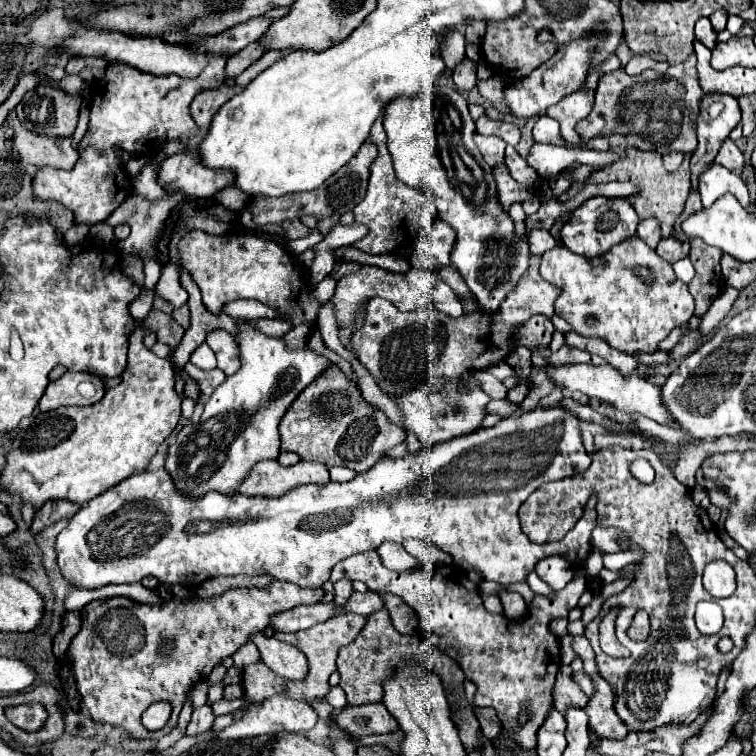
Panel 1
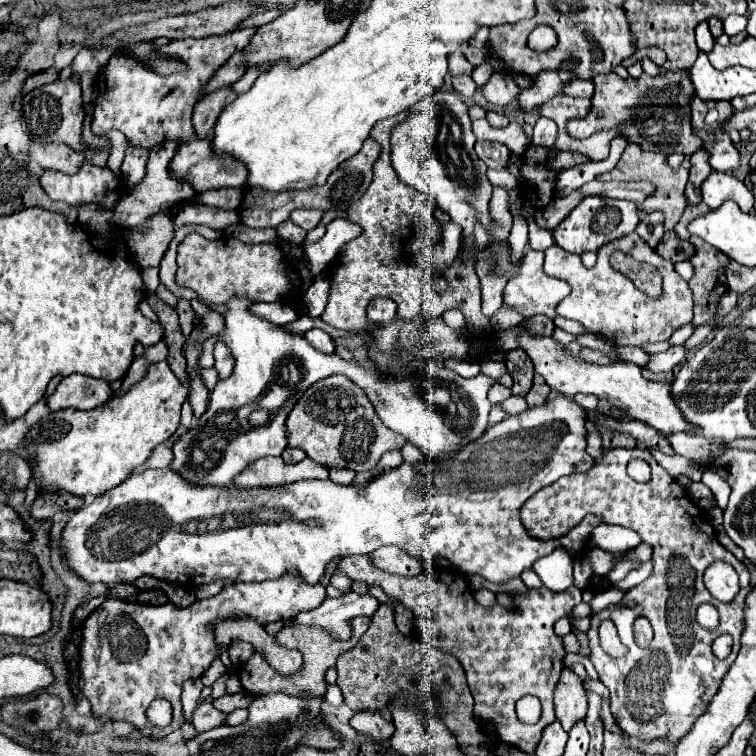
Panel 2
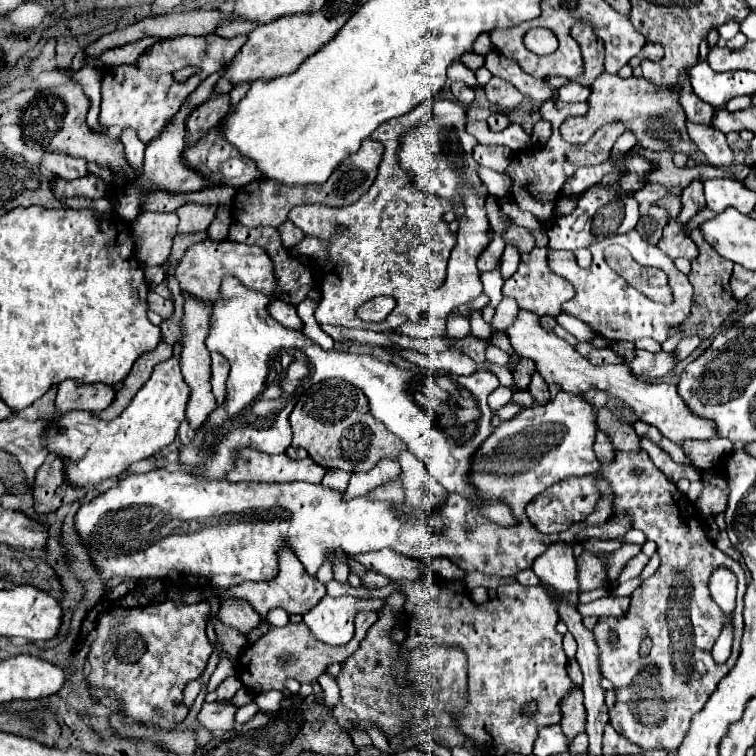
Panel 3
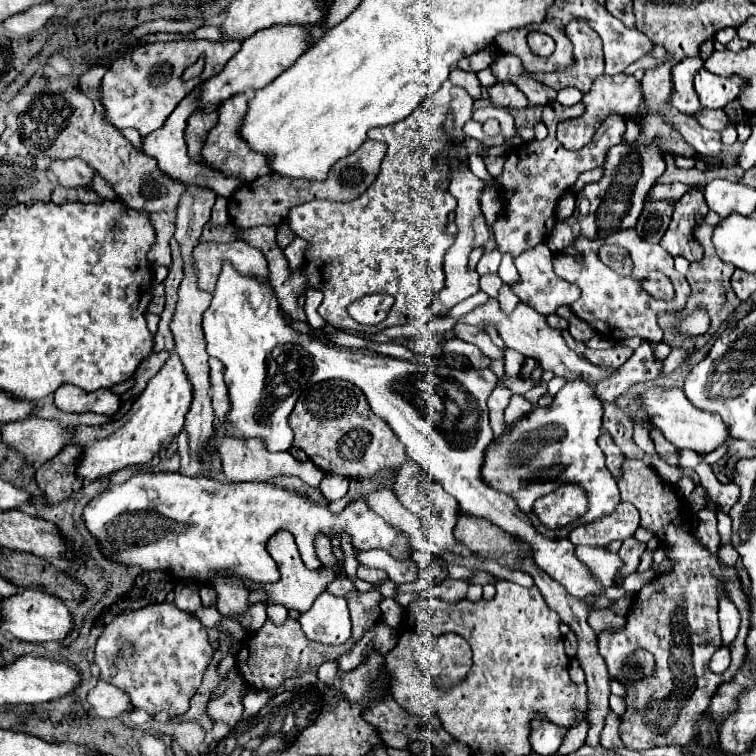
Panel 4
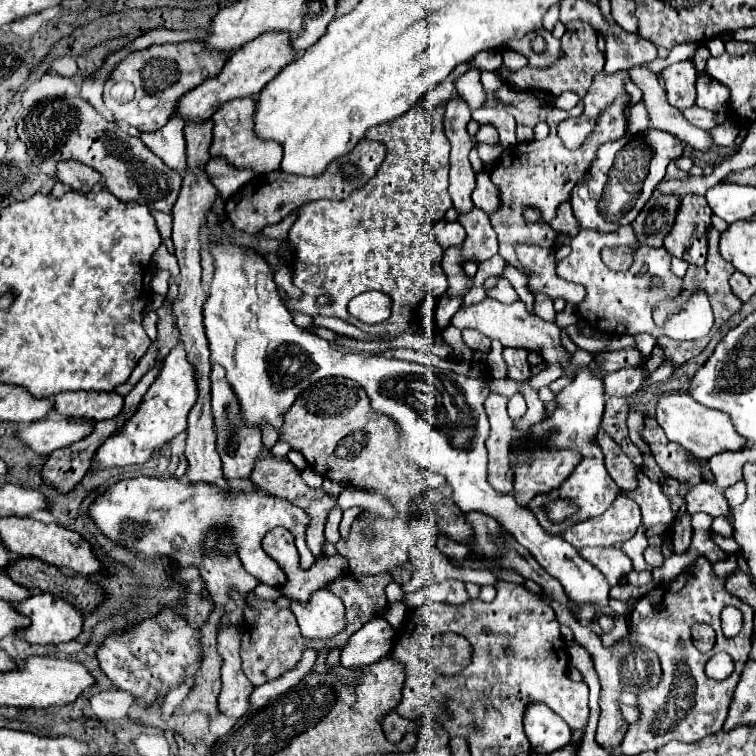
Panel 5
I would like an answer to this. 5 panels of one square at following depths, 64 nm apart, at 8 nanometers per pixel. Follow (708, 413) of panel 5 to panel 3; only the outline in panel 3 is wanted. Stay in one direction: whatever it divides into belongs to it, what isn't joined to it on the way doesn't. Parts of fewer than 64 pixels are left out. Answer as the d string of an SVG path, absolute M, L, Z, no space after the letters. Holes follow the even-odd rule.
M520 310L514 324L504 330L508 336L514 352L522 358L532 358L536 362L538 372L544 376L546 382L556 382L566 392L588 392L590 388L606 390L610 396L624 400L634 408L634 412L640 416L640 420L654 424L664 438L672 440L674 444L684 444L688 440L712 440L716 438L716 428L712 420L706 420L702 416L696 416L690 412L688 404L684 404L682 396L678 394L678 388L672 384L660 384L660 382L644 382L636 378L626 364L610 364L610 366L594 366L584 356L580 356L566 340L558 338L554 332L548 332L540 326L540 316L534 316L534 312Z

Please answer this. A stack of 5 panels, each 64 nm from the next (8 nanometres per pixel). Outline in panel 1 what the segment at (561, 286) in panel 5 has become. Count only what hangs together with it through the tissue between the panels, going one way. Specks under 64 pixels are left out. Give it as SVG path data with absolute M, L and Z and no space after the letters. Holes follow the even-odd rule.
M530 256L530 268L526 276L518 280L516 290L502 302L494 314L474 312L462 318L450 318L442 312L400 312L392 302L384 298L372 298L366 304L364 326L352 336L352 348L358 360L370 370L378 386L390 396L414 388L418 378L424 376L450 376L460 378L464 370L484 370L498 360L504 360L512 346L514 330L534 314L554 316L554 302L560 296L560 288L542 280L538 272L540 256Z

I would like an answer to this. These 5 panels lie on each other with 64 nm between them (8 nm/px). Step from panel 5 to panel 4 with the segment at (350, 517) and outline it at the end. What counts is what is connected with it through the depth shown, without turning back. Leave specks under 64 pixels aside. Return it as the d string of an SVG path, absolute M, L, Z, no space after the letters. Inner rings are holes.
M344 535L341 539L341 549L344 553L344 572L350 581L357 579L356 570L358 562L356 560L356 552L353 550L350 539Z

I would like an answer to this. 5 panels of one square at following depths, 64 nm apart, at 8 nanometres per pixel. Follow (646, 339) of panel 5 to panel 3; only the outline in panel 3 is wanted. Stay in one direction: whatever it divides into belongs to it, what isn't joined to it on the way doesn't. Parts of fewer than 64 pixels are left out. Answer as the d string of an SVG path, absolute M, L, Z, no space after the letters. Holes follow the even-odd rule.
M638 350L634 360L626 362L626 366L638 378L644 378L644 376L662 378L662 376L666 376L674 368L674 354L666 354L666 352L650 354L646 350ZM592 388L590 392L586 392L584 394L584 398L590 402L590 404L594 404L594 408L598 410L598 408L604 408L606 406L606 402L608 402L608 392L602 392L602 390L598 390L598 388Z

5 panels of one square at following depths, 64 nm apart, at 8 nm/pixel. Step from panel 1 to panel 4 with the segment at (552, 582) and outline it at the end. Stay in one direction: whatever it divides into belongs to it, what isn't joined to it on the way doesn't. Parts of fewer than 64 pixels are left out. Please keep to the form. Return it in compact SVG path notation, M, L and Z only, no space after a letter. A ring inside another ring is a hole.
M230 262L222 264L222 272L218 276L216 288L212 292L212 302L204 312L204 334L208 344L208 354L218 358L224 364L224 380L230 390L232 410L226 426L216 424L218 432L214 436L214 446L220 444L224 434L252 438L258 436L266 442L270 452L286 452L292 446L292 430L288 426L288 416L298 400L300 388L312 386L330 378L344 378L356 384L368 398L368 404L376 416L388 422L398 440L406 448L406 456L418 462L428 474L436 476L442 488L452 494L460 502L460 510L464 514L480 516L518 540L526 540L530 548L534 548L534 562L540 570L544 570L550 578L560 582L568 594L576 598L600 596L604 594L604 586L594 578L590 568L576 558L574 544L568 538L548 540L540 532L534 530L528 514L524 514L516 500L510 494L498 492L490 488L482 480L482 464L486 456L486 448L492 442L492 430L488 426L488 408L486 398L496 386L496 376L492 370L452 370L452 380L458 388L464 390L468 402L464 402L468 414L458 408L452 412L452 428L450 426L432 426L414 404L414 396L410 394L410 362L398 360L382 354L364 354L352 350L338 350L314 336L300 334L282 314L278 298L270 288L266 278L244 276L232 268ZM278 386L286 386L286 394L274 394Z

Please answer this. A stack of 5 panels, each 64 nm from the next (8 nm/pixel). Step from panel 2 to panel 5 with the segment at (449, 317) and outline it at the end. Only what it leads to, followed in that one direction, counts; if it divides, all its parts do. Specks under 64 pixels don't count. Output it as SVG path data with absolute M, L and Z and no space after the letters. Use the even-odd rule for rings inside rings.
M464 330L462 338L474 350L480 350L480 352L488 352L490 350L490 340L486 336L482 336L480 332L476 332L476 330Z

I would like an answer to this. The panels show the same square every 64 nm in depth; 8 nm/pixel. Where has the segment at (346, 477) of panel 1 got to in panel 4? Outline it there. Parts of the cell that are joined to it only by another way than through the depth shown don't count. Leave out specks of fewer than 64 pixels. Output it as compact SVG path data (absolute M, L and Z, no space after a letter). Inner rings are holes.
M326 474L326 476L322 478L320 490L322 490L322 494L324 494L326 500L334 502L334 500L340 500L340 498L346 496L346 492L348 492L348 482L350 482L350 480L344 478L344 476Z

